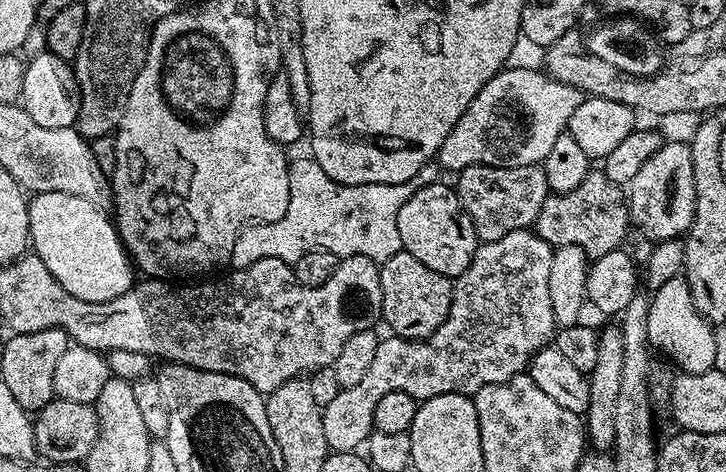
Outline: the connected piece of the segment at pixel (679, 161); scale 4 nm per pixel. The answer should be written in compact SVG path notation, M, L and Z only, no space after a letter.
M682 139L661 143L652 158L634 174L626 188L630 220L651 242L683 237L694 218L694 166L690 163L690 150Z

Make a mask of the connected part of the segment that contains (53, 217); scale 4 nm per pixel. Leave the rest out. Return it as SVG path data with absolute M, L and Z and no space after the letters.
M38 192L29 199L28 213L30 214L31 251L62 282L62 290L66 294L74 294L74 298L82 298L82 302L110 302L110 298L118 298L118 294L126 294L134 283L134 261L128 255L128 249L120 241L120 234L116 230L113 217L94 202L86 202L86 198L74 194L61 192Z

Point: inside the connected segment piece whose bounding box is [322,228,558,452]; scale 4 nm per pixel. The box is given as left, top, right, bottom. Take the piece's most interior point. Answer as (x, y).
(500, 317)

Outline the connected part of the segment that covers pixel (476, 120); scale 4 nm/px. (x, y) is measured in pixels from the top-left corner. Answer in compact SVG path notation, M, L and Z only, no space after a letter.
M503 67L500 73L466 106L462 118L446 134L438 153L438 164L451 174L458 174L466 166L489 164L503 168L517 168L531 164L543 165L550 146L558 139L570 122L570 114L586 99L566 82L558 82L547 71L536 69L510 69Z

